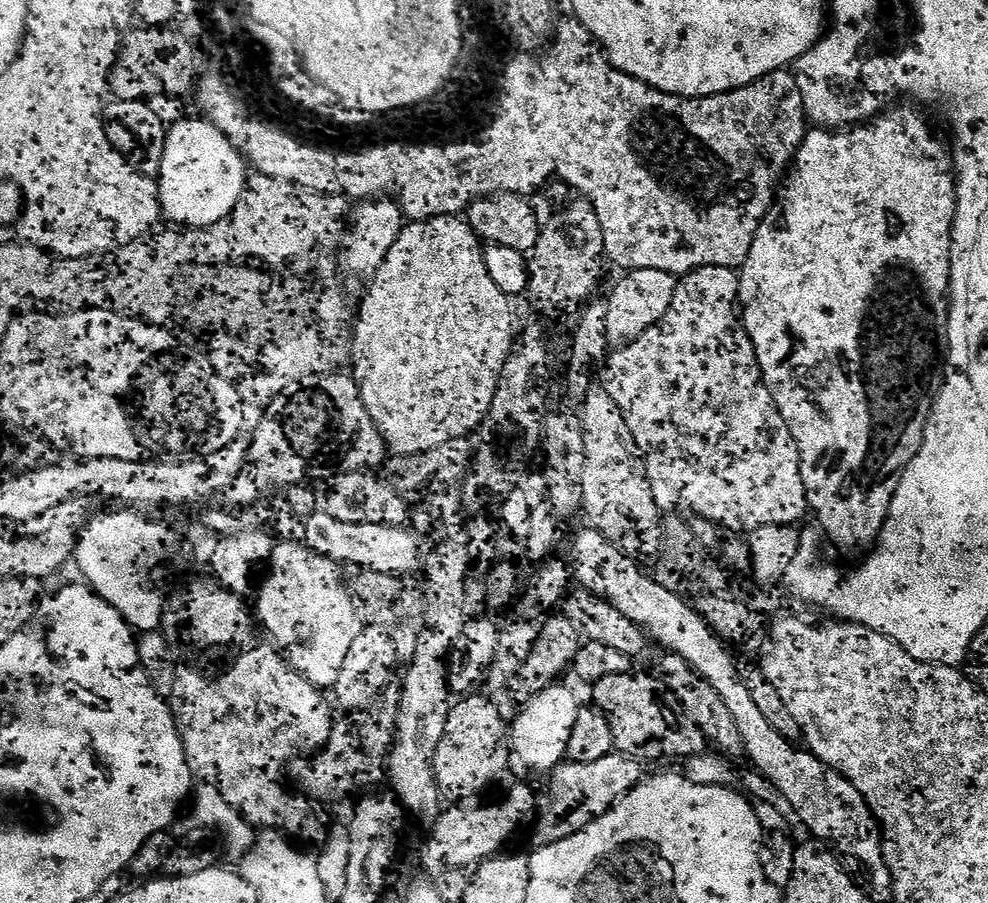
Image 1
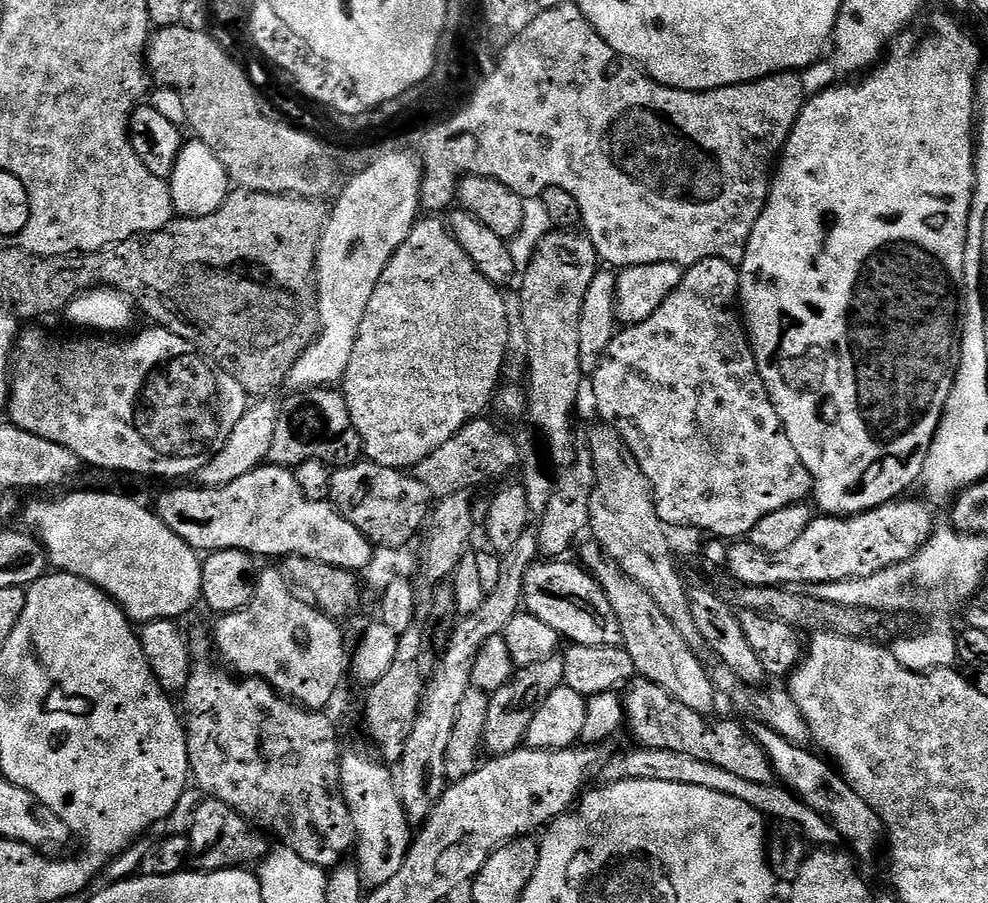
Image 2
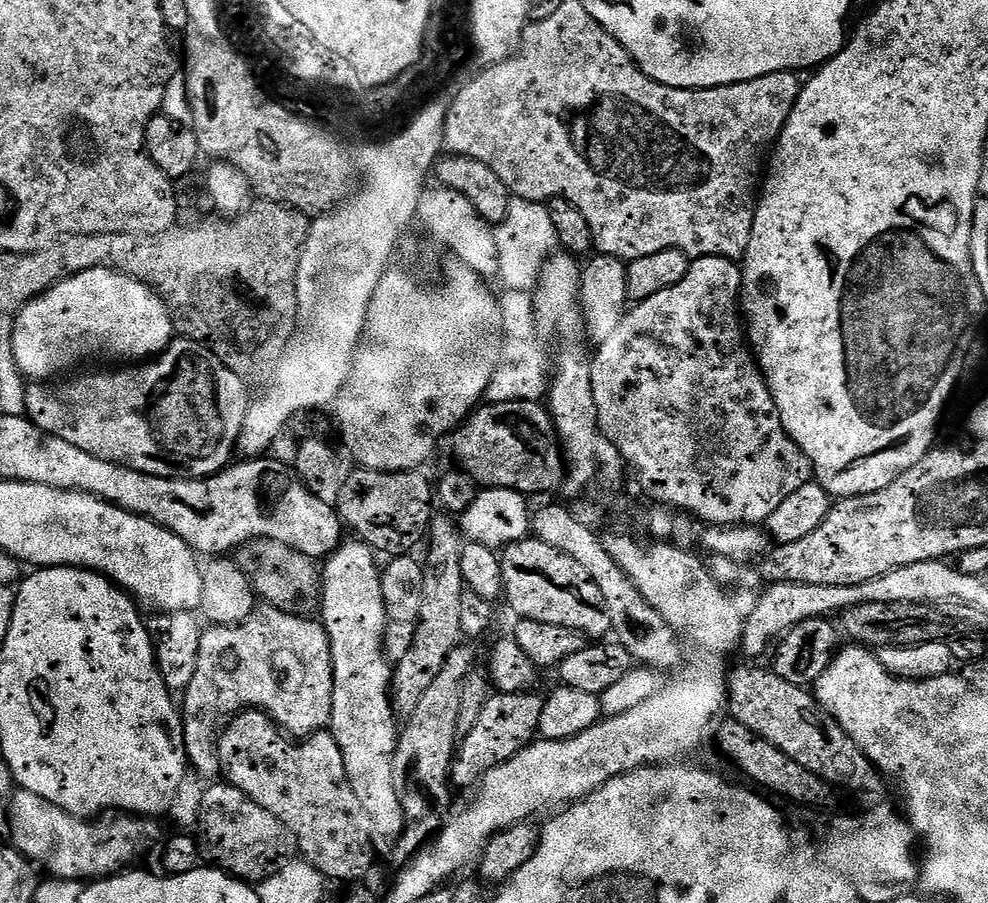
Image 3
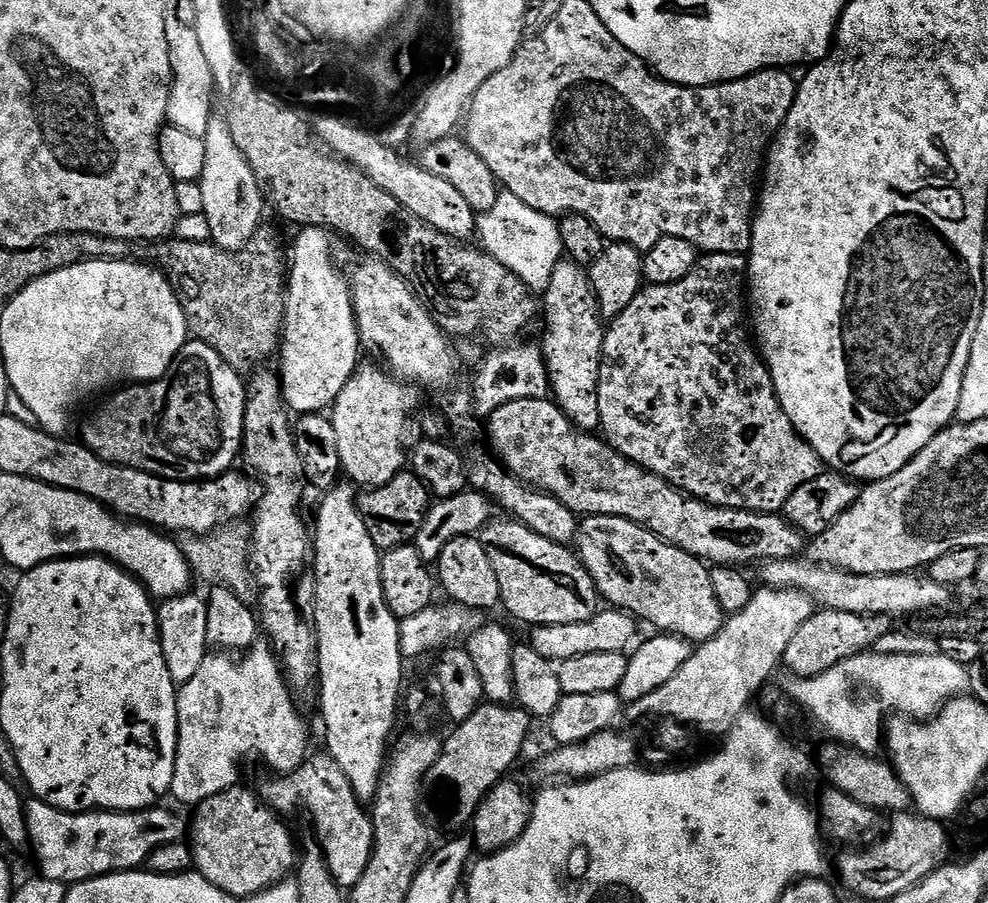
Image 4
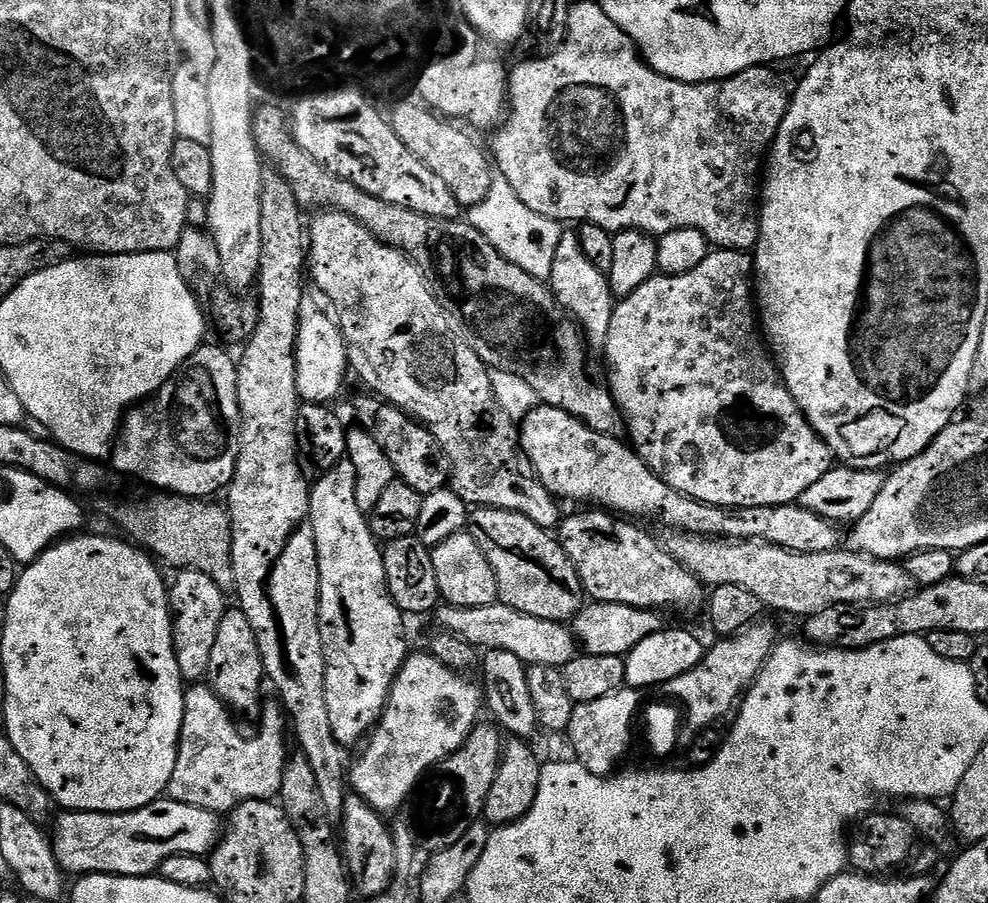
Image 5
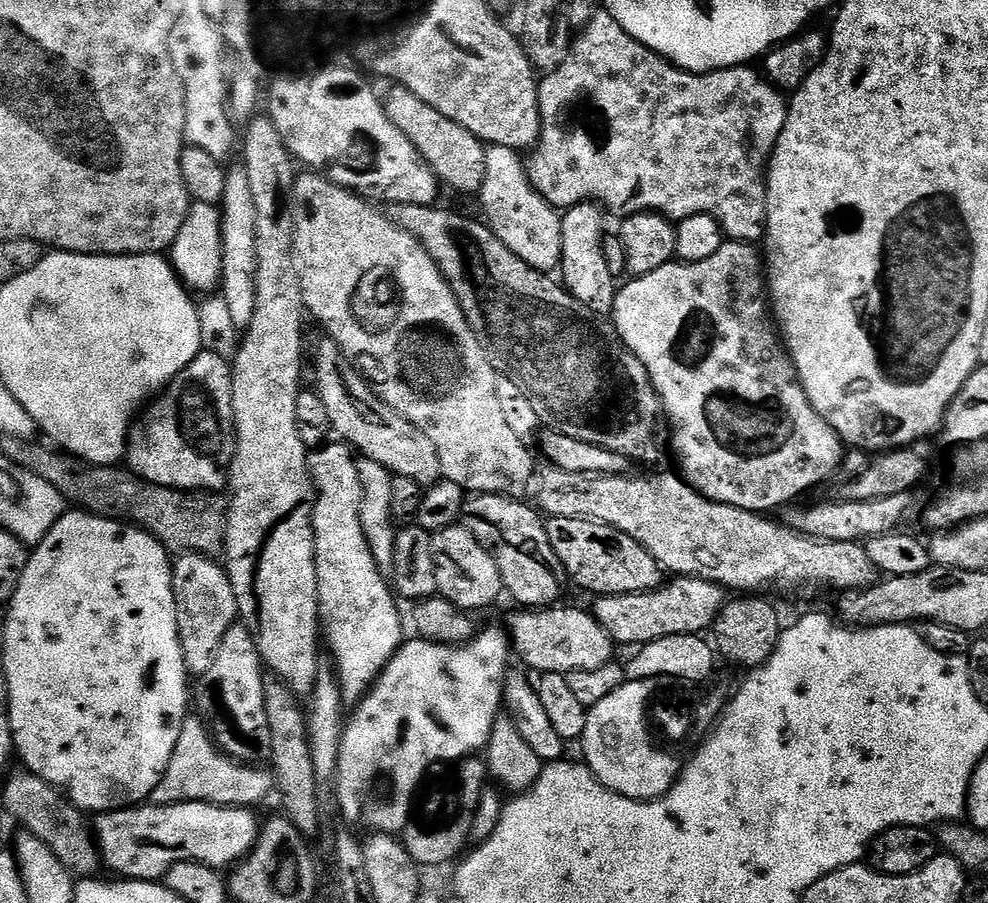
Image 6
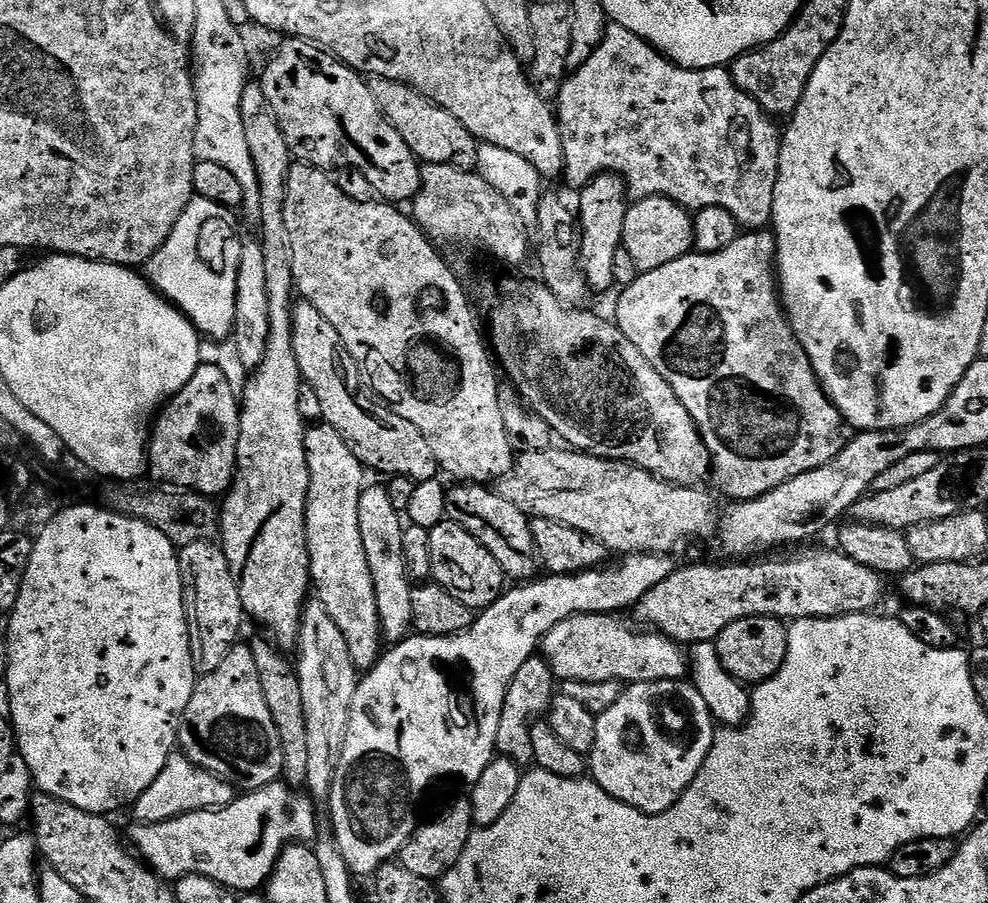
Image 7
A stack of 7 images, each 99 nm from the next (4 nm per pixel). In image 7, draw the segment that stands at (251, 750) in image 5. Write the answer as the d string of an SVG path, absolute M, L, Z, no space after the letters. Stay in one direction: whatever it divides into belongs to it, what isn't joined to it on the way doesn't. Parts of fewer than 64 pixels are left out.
M173 754L166 762L162 774L158 774L158 778L154 778L154 782L150 782L148 789L136 799L135 819L141 824L153 824L182 814L224 808L232 803L233 799L232 785L227 784L224 780L219 780L214 774L202 770L194 762L187 760L184 755Z

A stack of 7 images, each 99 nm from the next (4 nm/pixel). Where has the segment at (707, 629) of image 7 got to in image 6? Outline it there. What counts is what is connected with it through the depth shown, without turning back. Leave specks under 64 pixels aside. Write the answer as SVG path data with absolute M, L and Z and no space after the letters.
M681 576L661 583L653 592L635 592L617 596L597 596L590 608L597 622L608 631L608 636L617 645L639 646L658 642L662 638L675 636L698 636L715 625L718 614L726 603L726 590L702 578Z

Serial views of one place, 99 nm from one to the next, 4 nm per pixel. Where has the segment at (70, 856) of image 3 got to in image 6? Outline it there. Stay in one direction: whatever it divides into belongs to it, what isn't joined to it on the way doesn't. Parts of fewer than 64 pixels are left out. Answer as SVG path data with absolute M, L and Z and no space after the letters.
M190 802L189 804L152 804L151 806L133 806L130 808L121 808L114 812L102 812L94 820L94 839L96 847L100 849L100 858L105 869L109 868L120 878L129 880L150 880L153 882L163 881L164 875L169 872L178 862L193 860L199 864L205 864L217 870L228 870L233 866L239 865L251 853L256 846L256 837L260 835L262 827L261 821L256 821L255 811L252 808L226 808L218 804L199 804Z

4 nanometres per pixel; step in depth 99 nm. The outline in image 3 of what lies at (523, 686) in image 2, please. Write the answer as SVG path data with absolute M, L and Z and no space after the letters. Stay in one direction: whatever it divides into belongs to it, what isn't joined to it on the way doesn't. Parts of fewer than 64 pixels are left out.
M529 690L489 695L486 706L482 706L482 714L478 714L478 722L474 722L474 730L463 733L452 761L450 780L457 789L471 789L479 785L487 772L514 758L514 754L518 754L527 744L537 739L545 697L535 696L534 693L535 691Z

